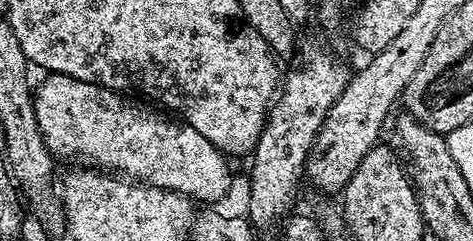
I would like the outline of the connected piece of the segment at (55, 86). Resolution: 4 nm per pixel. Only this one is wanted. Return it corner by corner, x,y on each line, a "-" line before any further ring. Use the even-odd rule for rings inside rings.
50,73
46,77
39,87
37,85
32,100
43,143
55,160
71,159
86,167
107,167
110,170
107,172
121,173
139,184
160,187
163,191
172,191
191,200
199,199
202,205
217,204
214,203
217,199
222,199
229,193
230,167
226,164
229,163
227,156
213,147
200,133
196,133
196,129
189,125
183,126
181,122
173,123
142,103
121,99
114,89
101,83
59,73

